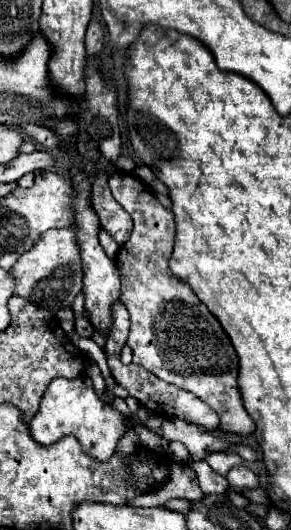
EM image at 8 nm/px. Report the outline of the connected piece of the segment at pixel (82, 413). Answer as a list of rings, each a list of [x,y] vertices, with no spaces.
[[[81,374],[77,380],[51,380],[43,394],[43,400],[39,402],[39,412],[29,422],[29,432],[39,444],[49,446],[59,442],[63,436],[75,436],[83,452],[99,462],[107,462],[111,458],[119,438],[127,432],[127,428],[129,422],[123,420],[123,416],[119,416],[115,408],[101,402],[101,398],[93,390],[93,382],[85,374]]]

